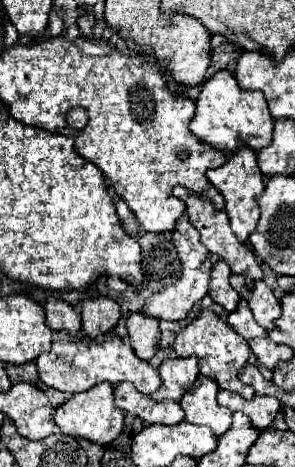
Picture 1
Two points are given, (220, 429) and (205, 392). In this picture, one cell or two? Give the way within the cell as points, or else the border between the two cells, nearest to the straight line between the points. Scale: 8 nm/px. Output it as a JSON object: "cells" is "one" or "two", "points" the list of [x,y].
{"cells":"one","points":[[208,415],[199,400]]}

